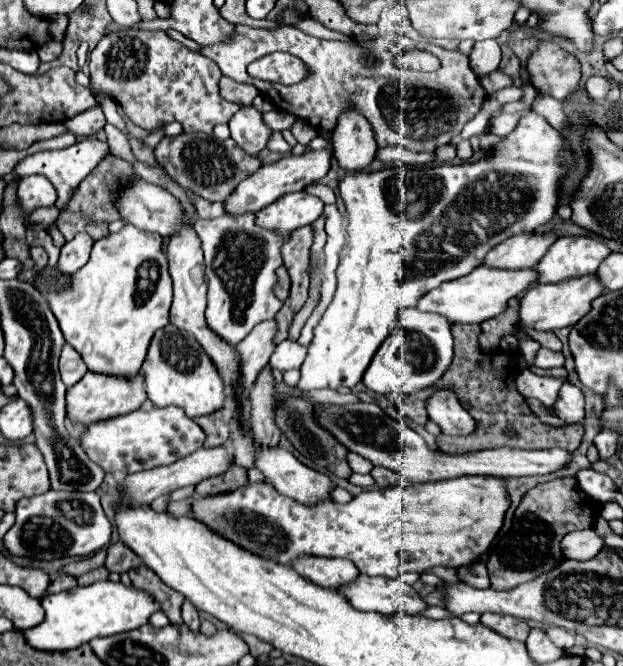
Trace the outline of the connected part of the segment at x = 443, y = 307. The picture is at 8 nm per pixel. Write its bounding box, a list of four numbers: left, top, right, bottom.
[418,266,538,324]

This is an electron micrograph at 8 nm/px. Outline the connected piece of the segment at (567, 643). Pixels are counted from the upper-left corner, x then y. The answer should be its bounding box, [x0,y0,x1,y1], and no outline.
[546,628,574,650]

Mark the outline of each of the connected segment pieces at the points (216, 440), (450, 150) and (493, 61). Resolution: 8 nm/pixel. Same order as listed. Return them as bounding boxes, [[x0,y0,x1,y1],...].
[[194,406,232,448],[434,144,456,162],[470,40,500,78]]

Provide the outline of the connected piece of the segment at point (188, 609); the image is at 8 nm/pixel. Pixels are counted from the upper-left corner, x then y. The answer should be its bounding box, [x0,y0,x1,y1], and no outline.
[182,600,200,632]

